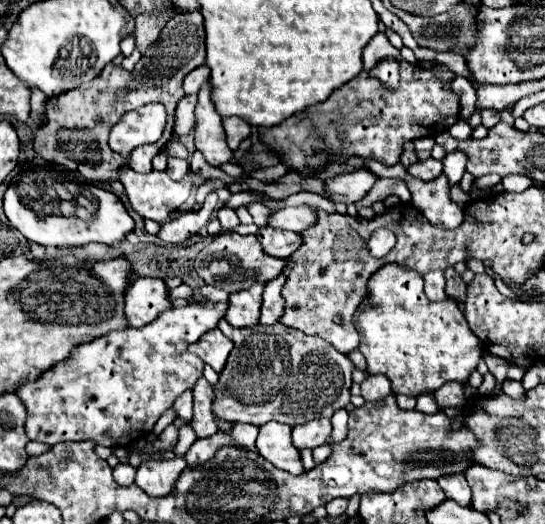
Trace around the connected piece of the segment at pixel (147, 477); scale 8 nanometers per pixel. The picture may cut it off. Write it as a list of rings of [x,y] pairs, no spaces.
[[[171,459],[171,461],[153,461],[141,463],[137,469],[135,485],[141,487],[149,497],[165,497],[173,493],[175,481],[185,469],[185,459]]]

